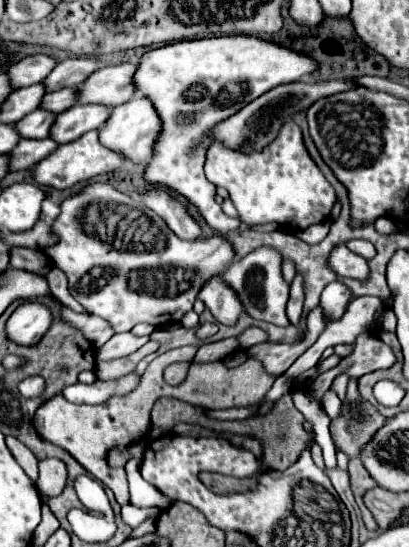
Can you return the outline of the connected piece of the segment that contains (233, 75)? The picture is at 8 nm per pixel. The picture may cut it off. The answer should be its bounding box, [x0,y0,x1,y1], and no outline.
[134,36,316,234]

